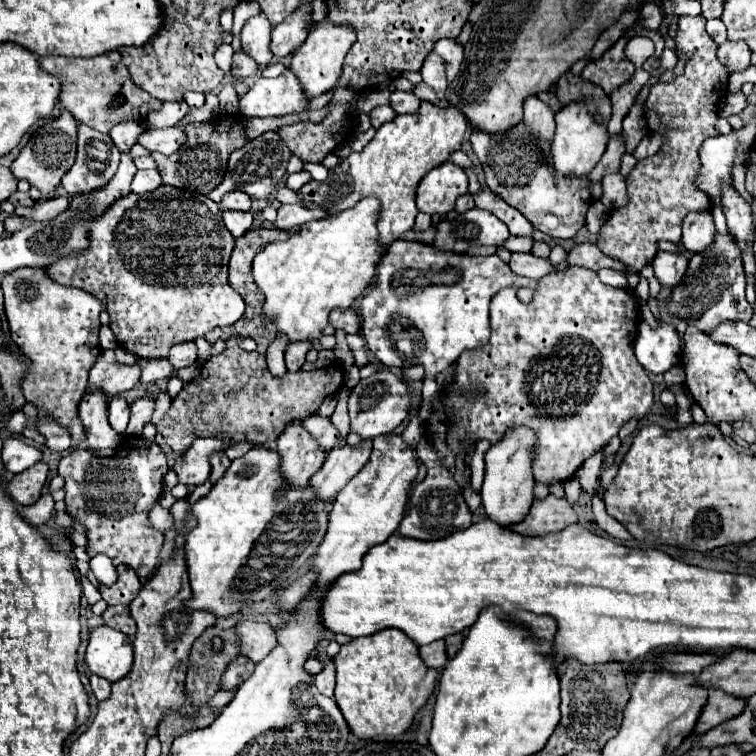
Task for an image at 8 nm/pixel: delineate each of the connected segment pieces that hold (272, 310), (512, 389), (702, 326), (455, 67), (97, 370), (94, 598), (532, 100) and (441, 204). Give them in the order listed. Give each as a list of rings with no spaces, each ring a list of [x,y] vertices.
[[[374,196],[360,200],[354,208],[344,210],[336,216],[328,216],[322,220],[306,222],[300,232],[292,232],[286,242],[274,242],[266,246],[260,254],[254,258],[254,280],[258,288],[264,292],[264,316],[268,320],[274,320],[278,326],[278,332],[288,334],[290,342],[300,342],[308,338],[320,338],[322,328],[328,324],[328,314],[334,308],[350,308],[364,290],[372,284],[376,276],[376,268],[386,254],[386,248],[380,244],[378,238],[378,212],[380,204]]]
[[[578,266],[540,278],[530,304],[522,304],[514,288],[500,290],[490,304],[492,336],[488,344],[474,352],[462,352],[454,378],[456,388],[484,388],[486,394],[472,398],[470,394],[446,392],[428,418],[430,442],[440,464],[446,466],[464,488],[470,482],[470,472],[464,464],[466,448],[462,442],[474,444],[484,438],[496,444],[508,428],[528,426],[538,436],[532,464],[536,482],[552,484],[572,478],[586,458],[604,448],[630,418],[644,418],[654,402],[652,382],[634,356],[634,334],[640,322],[640,306],[632,292],[602,284],[596,272]]]
[[[730,232],[716,234],[714,244],[706,248],[706,252],[698,252],[692,256],[686,268],[686,276],[678,288],[672,290],[672,298],[668,302],[668,312],[688,326],[694,326],[702,332],[710,332],[722,322],[742,320],[748,322],[754,314],[746,296],[746,276],[742,268],[742,256],[738,244],[734,244],[734,236]]]
[[[444,38],[434,44],[434,52],[444,58],[448,80],[454,80],[456,74],[460,72],[462,60],[464,60],[464,46],[454,38]]]
[[[104,350],[98,356],[94,368],[90,370],[88,390],[100,388],[108,396],[116,396],[116,394],[122,394],[122,392],[136,388],[140,382],[140,374],[142,374],[142,368],[138,364],[122,366],[114,360],[112,350]]]
[[[81,576],[80,584],[82,587],[83,595],[86,597],[89,605],[93,605],[102,599],[98,588],[89,581],[87,576]]]
[[[528,96],[524,100],[524,122],[538,138],[552,140],[554,128],[556,128],[554,112],[538,96]]]
[[[446,162],[430,170],[416,194],[416,204],[420,212],[426,214],[448,214],[456,206],[456,198],[468,192],[468,176],[462,168],[452,162]]]

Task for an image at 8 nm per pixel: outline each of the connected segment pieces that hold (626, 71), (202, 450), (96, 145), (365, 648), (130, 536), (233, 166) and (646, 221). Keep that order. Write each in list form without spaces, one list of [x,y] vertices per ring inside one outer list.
[[[626,38],[618,40],[614,46],[610,46],[598,60],[592,60],[584,66],[582,76],[598,86],[604,88],[606,94],[610,94],[612,90],[616,90],[618,86],[622,86],[626,80],[632,78],[634,74],[634,64],[626,60],[624,56],[624,46],[626,46]]]
[[[196,438],[182,458],[176,460],[172,470],[178,474],[178,482],[186,486],[204,484],[210,476],[208,456],[218,450],[226,450],[230,444],[220,438]]]
[[[84,124],[78,126],[78,156],[70,172],[62,178],[62,188],[70,196],[104,188],[120,162],[120,150],[108,134]]]
[[[386,628],[372,636],[354,638],[348,644],[340,646],[338,652],[338,676],[336,676],[336,694],[334,700],[344,714],[350,730],[358,738],[374,738],[374,736],[398,736],[408,730],[414,722],[416,712],[428,702],[434,692],[438,672],[426,668],[422,658],[418,656],[418,646],[400,630]]]
[[[138,436],[124,438],[112,456],[74,450],[62,458],[58,474],[66,480],[66,512],[86,528],[86,552],[90,558],[106,554],[114,566],[128,564],[138,576],[150,576],[156,570],[164,534],[150,524],[148,512],[164,492],[162,482],[168,470],[160,446]]]
[[[266,132],[250,140],[244,148],[230,154],[228,172],[224,176],[224,182],[216,190],[212,190],[208,196],[218,204],[226,192],[232,192],[236,188],[236,190],[246,192],[250,198],[258,198],[258,200],[268,198],[276,190],[278,182],[284,178],[288,158],[290,158],[290,150],[286,148],[284,140],[276,132]]]
[[[682,16],[676,30],[676,46],[686,60],[682,74],[672,80],[660,80],[650,88],[644,104],[644,114],[650,132],[658,132],[666,138],[660,152],[648,156],[636,164],[628,178],[630,204],[610,214],[608,222],[600,230],[598,248],[622,262],[630,272],[640,272],[658,252],[660,240],[680,242],[682,220],[688,212],[710,208],[710,200],[694,186],[694,178],[700,172],[698,148],[710,136],[718,136],[714,122],[718,118],[718,102],[728,90],[728,72],[718,62],[718,46],[706,32],[704,16]]]

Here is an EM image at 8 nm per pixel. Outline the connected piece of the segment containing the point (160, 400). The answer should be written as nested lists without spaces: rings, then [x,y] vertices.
[[[164,392],[164,394],[158,394],[158,396],[156,396],[154,424],[158,424],[158,422],[164,418],[164,414],[166,414],[166,412],[168,412],[168,408],[170,408],[170,404],[172,404],[172,398],[168,396],[168,392]]]

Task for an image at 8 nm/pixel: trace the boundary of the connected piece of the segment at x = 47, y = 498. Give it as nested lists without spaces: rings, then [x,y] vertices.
[[[48,492],[32,506],[20,506],[20,504],[16,504],[16,506],[18,514],[22,514],[26,522],[30,522],[32,526],[40,526],[40,524],[46,524],[52,518],[54,500],[52,500],[52,494]]]

